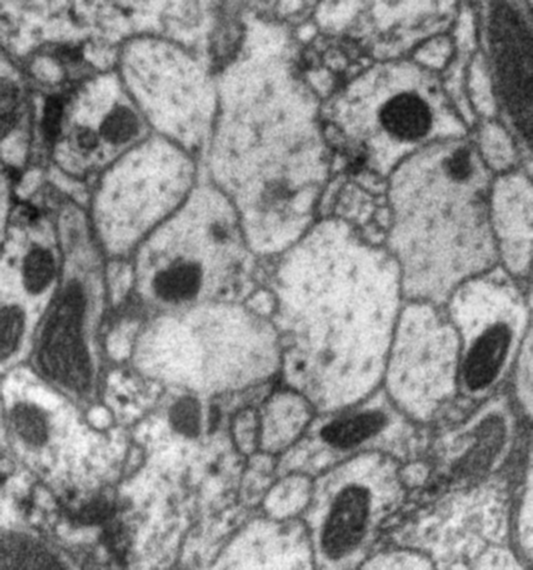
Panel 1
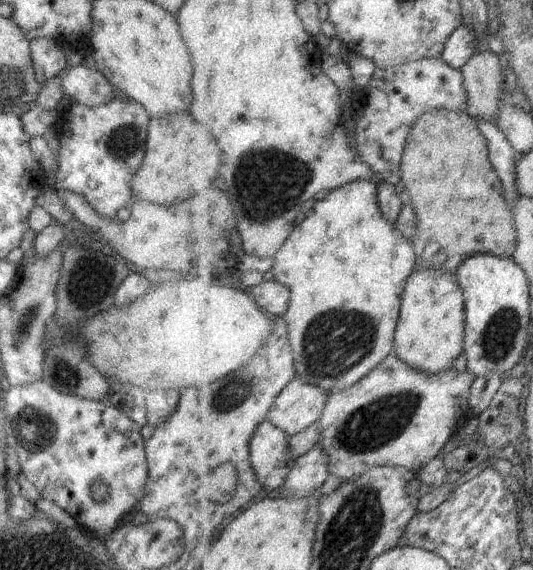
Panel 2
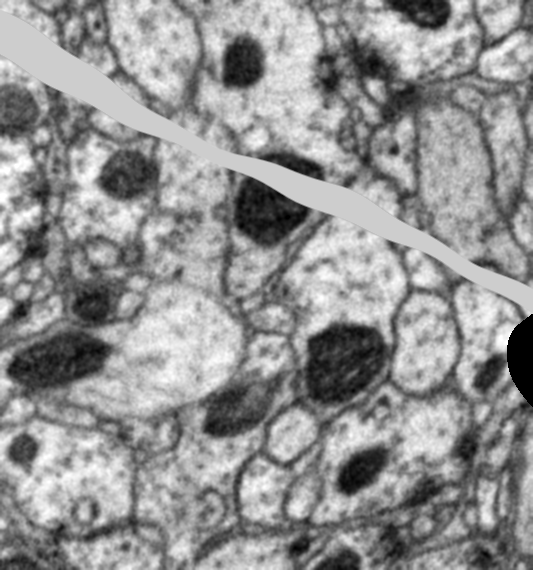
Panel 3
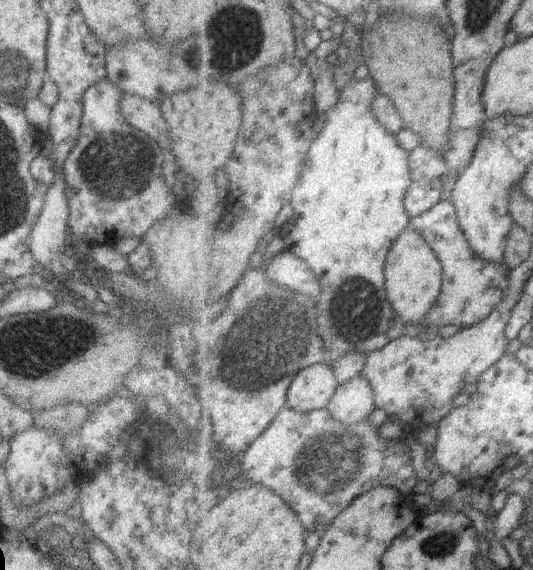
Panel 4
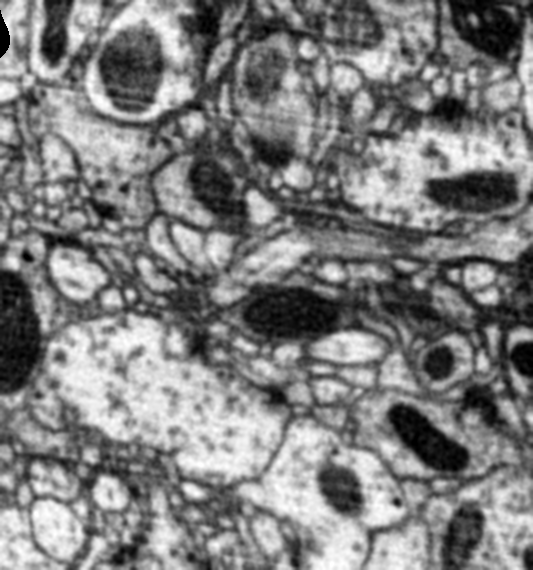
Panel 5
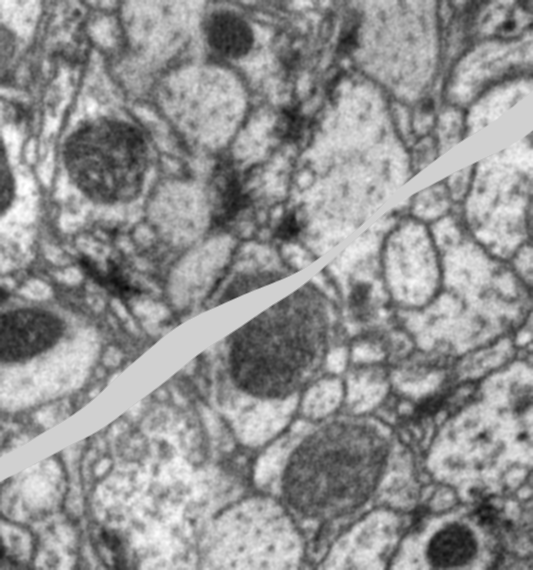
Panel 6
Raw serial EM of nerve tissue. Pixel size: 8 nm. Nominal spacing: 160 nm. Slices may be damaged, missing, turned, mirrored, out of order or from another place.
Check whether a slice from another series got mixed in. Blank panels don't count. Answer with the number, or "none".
5

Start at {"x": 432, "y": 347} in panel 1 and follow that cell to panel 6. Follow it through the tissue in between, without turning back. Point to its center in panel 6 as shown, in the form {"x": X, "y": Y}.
{"x": 414, "y": 271}

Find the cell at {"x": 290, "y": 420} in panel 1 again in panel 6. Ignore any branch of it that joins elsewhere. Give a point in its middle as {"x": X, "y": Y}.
{"x": 328, "y": 395}

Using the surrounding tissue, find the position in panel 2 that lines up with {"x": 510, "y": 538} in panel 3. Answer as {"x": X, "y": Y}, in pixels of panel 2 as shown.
{"x": 528, "y": 484}

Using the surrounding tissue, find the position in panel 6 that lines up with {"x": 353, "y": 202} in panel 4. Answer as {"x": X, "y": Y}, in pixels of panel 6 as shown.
{"x": 352, "y": 200}

